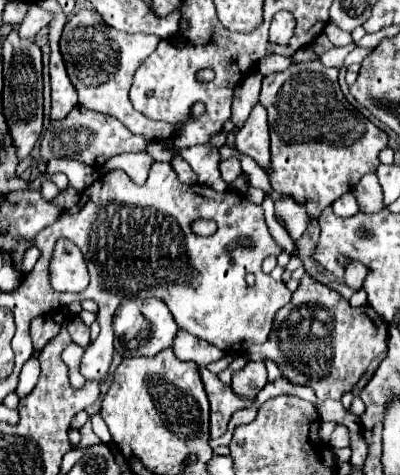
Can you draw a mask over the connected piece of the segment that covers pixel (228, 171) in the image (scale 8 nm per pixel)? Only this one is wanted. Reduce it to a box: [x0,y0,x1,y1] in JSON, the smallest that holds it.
[220,159,242,185]

